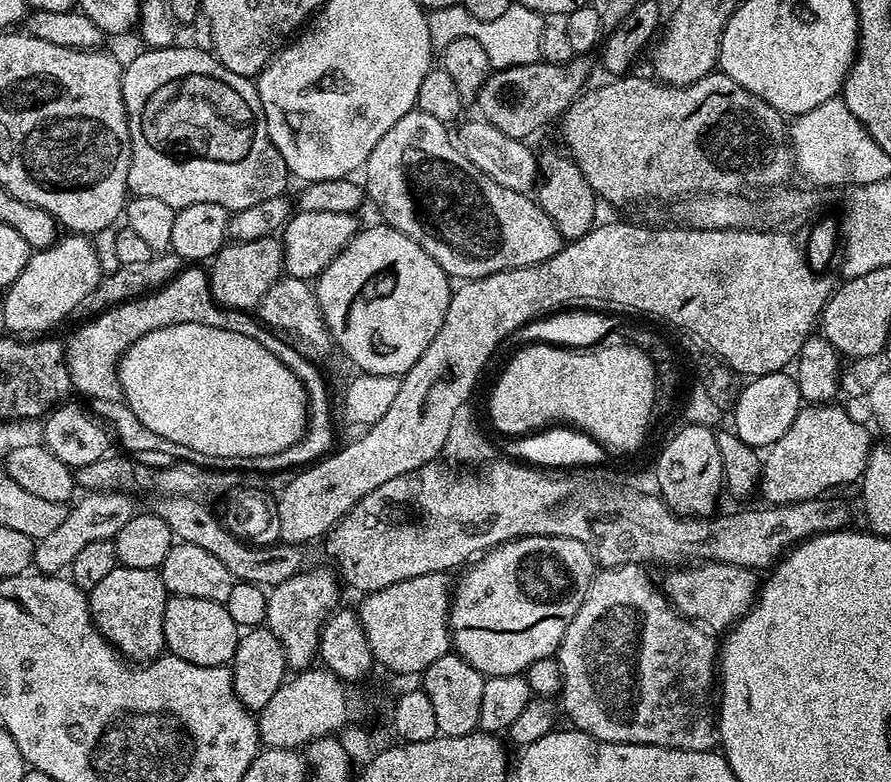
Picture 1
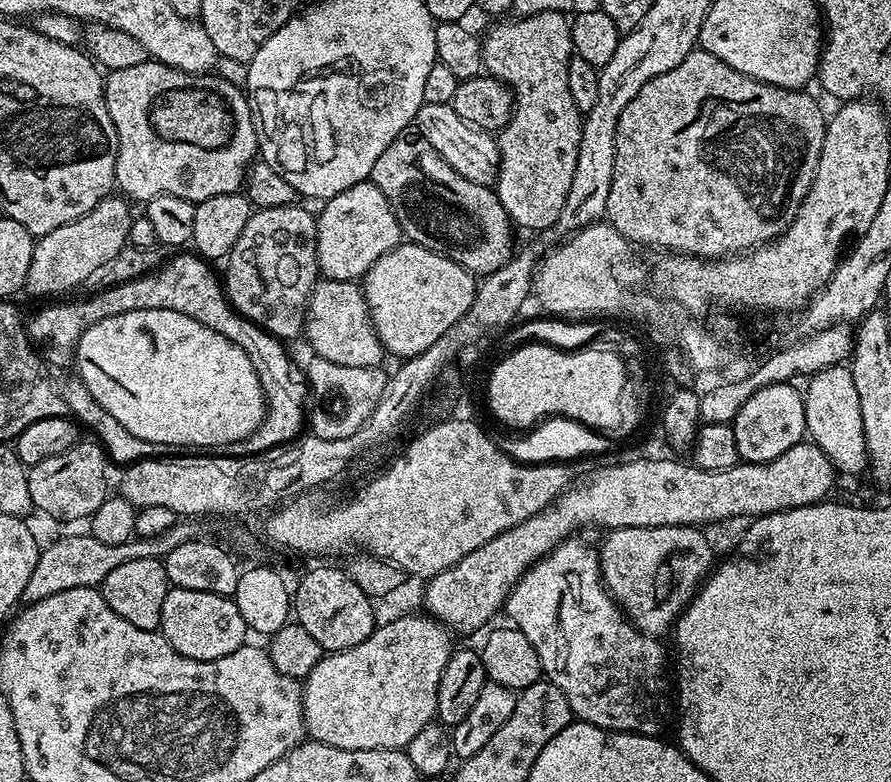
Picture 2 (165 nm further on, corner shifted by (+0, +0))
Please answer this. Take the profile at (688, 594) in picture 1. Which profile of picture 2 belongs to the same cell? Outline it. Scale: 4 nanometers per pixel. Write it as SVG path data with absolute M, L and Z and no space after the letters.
M696 526L614 528L599 545L600 577L612 599L639 632L664 638L714 568L712 544Z

